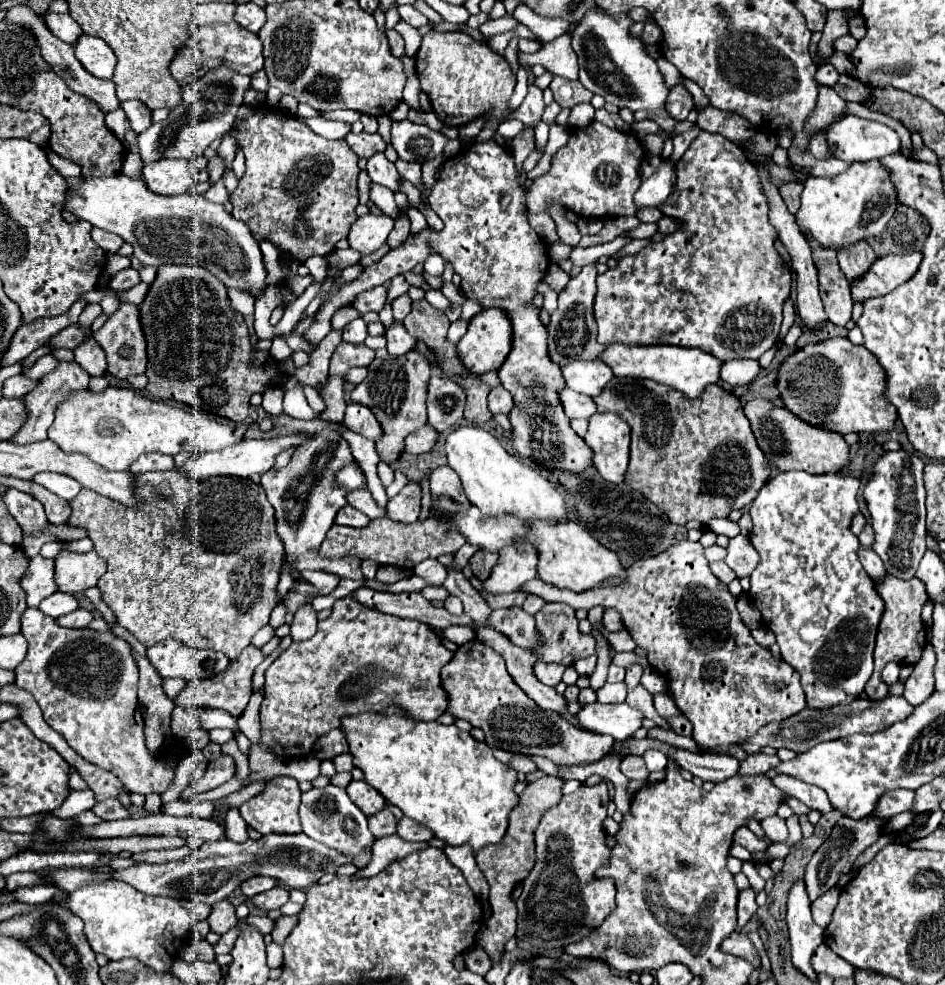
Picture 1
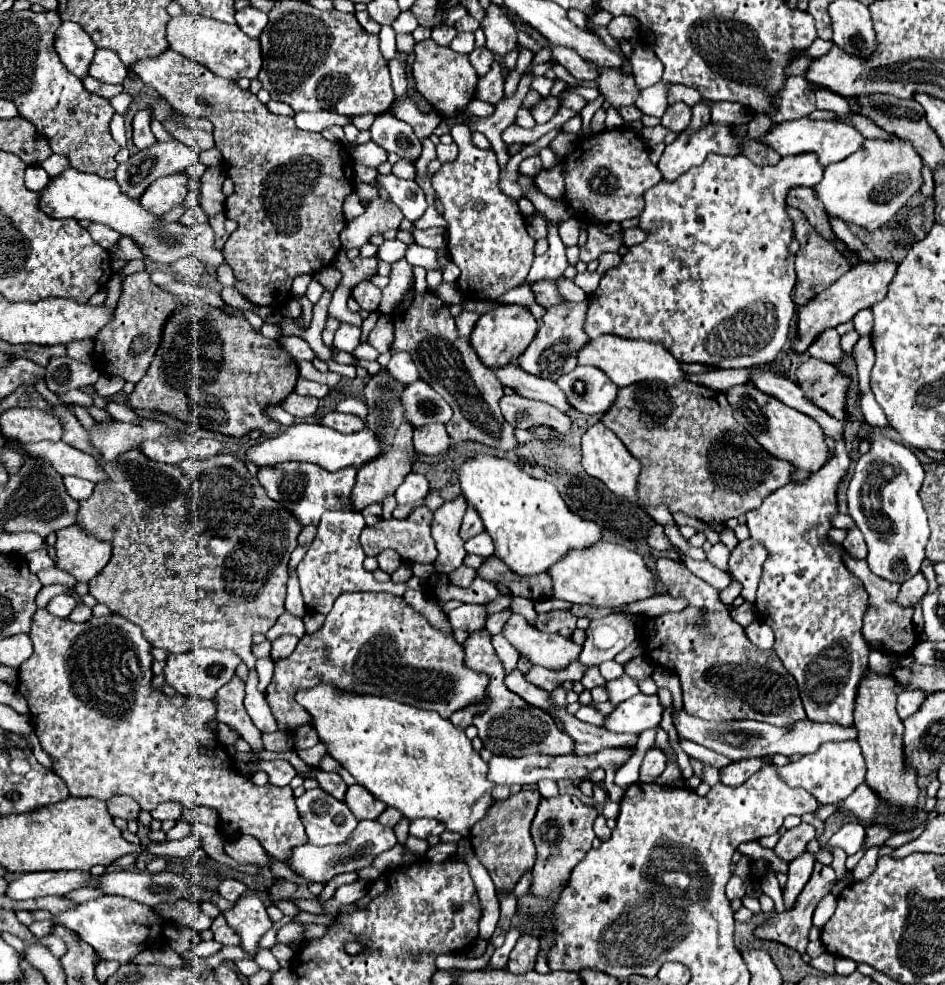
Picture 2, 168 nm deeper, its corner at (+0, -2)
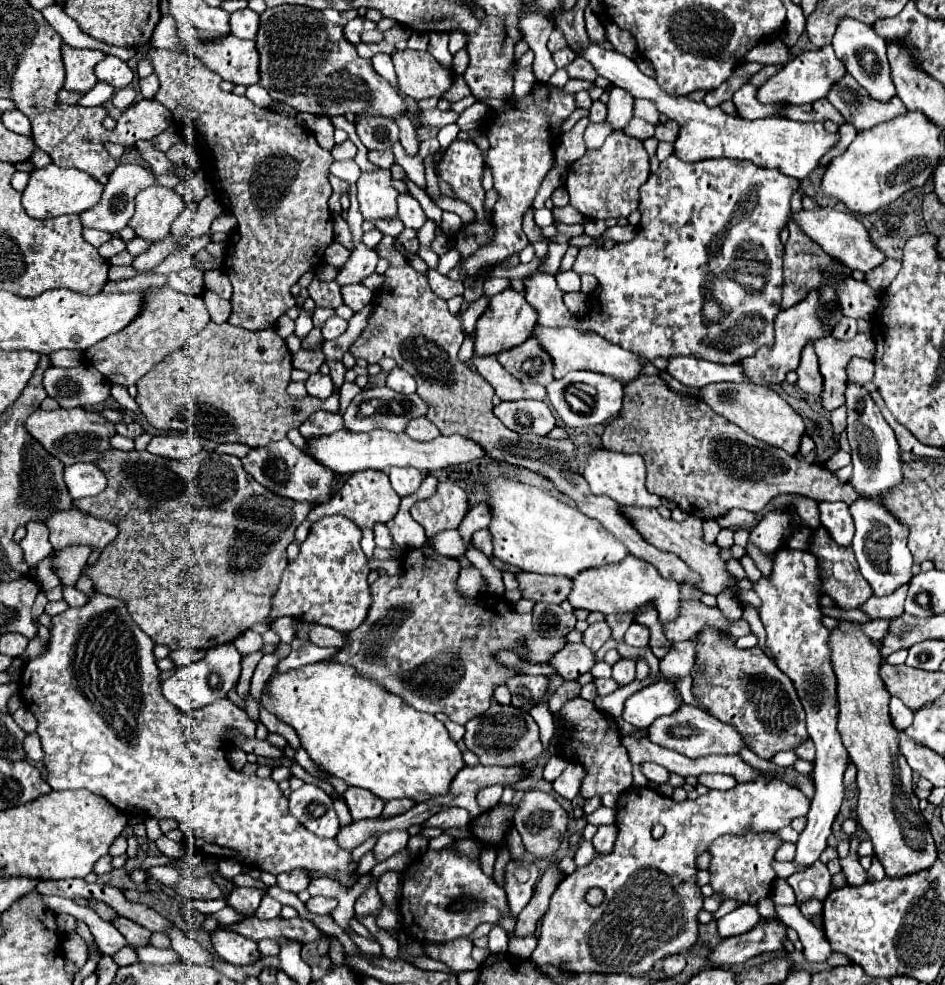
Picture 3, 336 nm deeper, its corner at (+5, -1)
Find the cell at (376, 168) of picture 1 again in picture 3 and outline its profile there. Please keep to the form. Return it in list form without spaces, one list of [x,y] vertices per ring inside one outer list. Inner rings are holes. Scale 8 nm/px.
[[[409,193],[399,195],[397,201],[399,201],[399,217],[405,223],[405,227],[419,231],[425,225],[425,221],[427,221],[427,217],[425,217],[419,201],[413,199]]]

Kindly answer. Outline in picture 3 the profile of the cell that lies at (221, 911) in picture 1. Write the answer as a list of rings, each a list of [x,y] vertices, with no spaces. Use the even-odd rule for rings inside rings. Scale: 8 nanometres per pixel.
[[[227,929],[211,931],[211,941],[213,941],[215,953],[231,965],[243,967],[243,965],[253,965],[263,959],[257,949],[257,943],[253,939],[241,937],[233,931],[227,931]]]

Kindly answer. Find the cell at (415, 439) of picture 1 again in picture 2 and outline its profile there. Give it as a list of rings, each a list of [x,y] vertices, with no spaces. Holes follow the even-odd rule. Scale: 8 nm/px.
[[[430,424],[414,430],[414,450],[426,456],[438,456],[450,446],[450,436],[442,424]]]

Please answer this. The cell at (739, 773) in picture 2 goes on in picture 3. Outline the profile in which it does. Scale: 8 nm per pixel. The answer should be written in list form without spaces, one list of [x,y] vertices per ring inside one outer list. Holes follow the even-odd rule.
[[[701,775],[697,777],[697,781],[699,785],[705,785],[707,789],[719,789],[719,791],[727,791],[737,785],[737,781],[729,775]]]

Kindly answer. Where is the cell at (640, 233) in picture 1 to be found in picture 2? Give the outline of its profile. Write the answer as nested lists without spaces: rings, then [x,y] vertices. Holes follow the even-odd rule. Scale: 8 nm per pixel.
[[[588,224],[588,242],[586,242],[586,246],[580,248],[580,260],[592,262],[592,260],[598,260],[600,254],[618,252],[620,248],[622,248],[622,232],[608,236],[600,230],[600,226]]]

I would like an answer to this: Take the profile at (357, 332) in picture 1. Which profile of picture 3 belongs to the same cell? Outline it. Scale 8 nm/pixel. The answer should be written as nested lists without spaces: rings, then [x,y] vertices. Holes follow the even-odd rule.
[[[333,315],[331,319],[327,319],[327,321],[323,323],[321,333],[323,333],[323,339],[329,341],[329,339],[337,339],[339,335],[343,335],[345,329],[347,329],[347,321],[341,319],[341,317],[337,317],[337,315]]]

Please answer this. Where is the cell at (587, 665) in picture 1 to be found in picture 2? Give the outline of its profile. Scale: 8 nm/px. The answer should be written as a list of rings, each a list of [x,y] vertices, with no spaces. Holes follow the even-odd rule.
[[[592,666],[592,668],[586,668],[586,672],[584,672],[584,676],[582,676],[582,680],[580,680],[582,684],[584,684],[584,688],[588,688],[588,690],[592,690],[594,686],[604,686],[606,682],[604,682],[604,678],[600,676],[600,670],[596,668],[596,666]]]

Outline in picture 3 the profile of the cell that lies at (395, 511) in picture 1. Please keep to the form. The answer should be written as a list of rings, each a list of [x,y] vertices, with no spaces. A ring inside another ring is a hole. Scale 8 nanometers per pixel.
[[[393,467],[387,471],[389,479],[391,479],[391,487],[399,497],[405,497],[413,491],[417,491],[423,475],[417,469],[403,469],[403,467]]]

